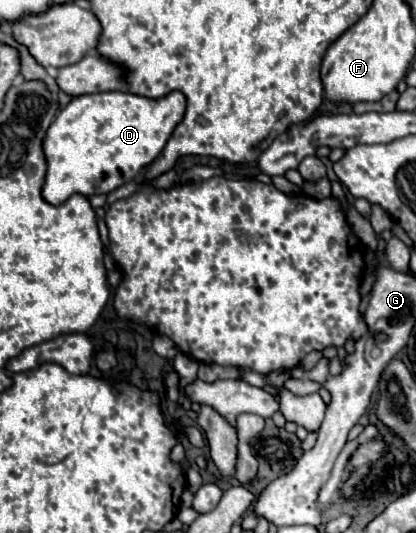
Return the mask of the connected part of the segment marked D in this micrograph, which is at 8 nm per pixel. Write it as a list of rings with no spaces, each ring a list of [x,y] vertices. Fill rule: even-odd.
[[[97,92],[73,98],[53,120],[43,142],[47,158],[43,198],[49,204],[61,204],[71,194],[109,194],[133,182],[163,152],[185,114],[185,104],[181,92],[157,100],[131,92]]]

